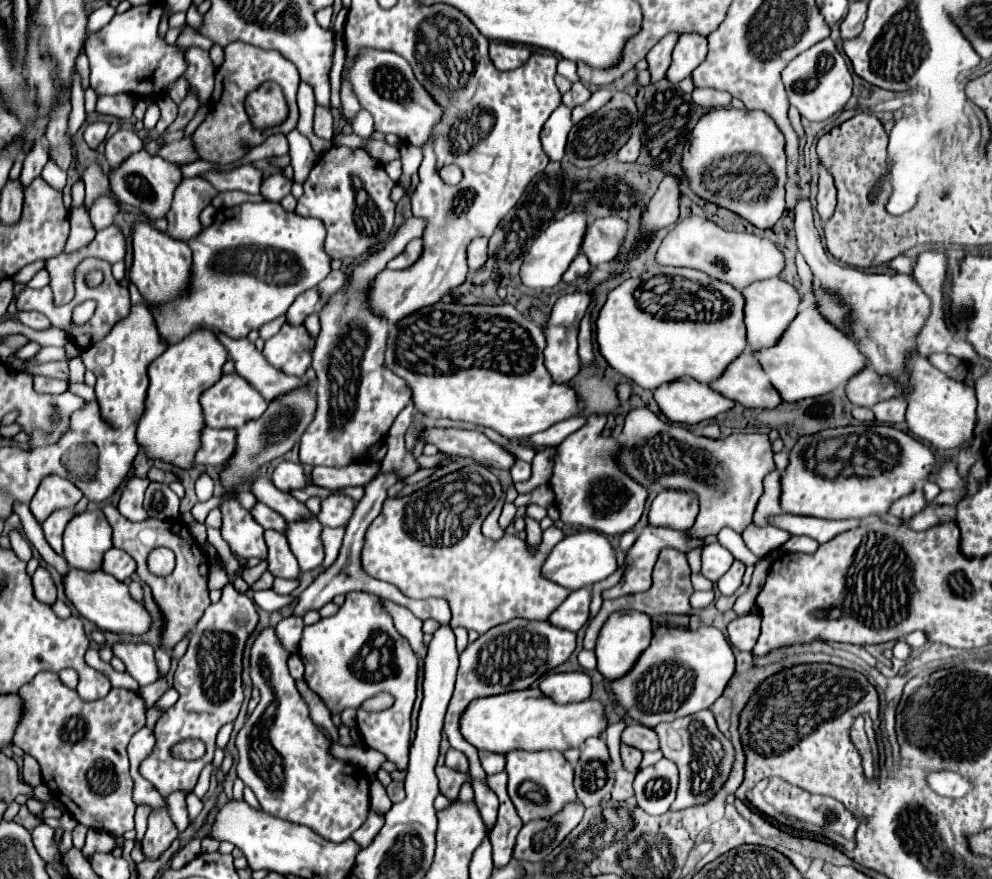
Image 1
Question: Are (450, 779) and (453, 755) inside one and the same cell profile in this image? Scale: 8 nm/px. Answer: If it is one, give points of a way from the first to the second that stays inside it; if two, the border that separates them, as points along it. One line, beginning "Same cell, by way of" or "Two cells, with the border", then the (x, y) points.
Two cells, with the border (443, 764), (447, 765), (449, 768), (452, 768), (453, 770), (457, 770), (457, 772), (468, 772)

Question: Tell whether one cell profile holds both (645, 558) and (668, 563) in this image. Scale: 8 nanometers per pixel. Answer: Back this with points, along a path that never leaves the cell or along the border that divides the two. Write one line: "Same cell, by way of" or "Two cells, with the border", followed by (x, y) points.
Two cells, with the border (604, 601), (608, 599), (620, 598), (621, 596), (647, 591), (651, 587), (652, 571), (662, 549), (671, 547), (674, 548), (676, 551), (686, 553)

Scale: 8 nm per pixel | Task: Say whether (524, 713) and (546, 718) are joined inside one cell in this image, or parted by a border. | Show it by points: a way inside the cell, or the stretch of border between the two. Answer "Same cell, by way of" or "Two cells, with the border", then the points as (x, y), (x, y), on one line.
Same cell, by way of (530, 724)

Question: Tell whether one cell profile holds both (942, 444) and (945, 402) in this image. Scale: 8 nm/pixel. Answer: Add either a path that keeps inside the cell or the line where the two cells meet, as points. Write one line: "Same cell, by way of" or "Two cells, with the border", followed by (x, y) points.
Same cell, by way of (944, 442)

